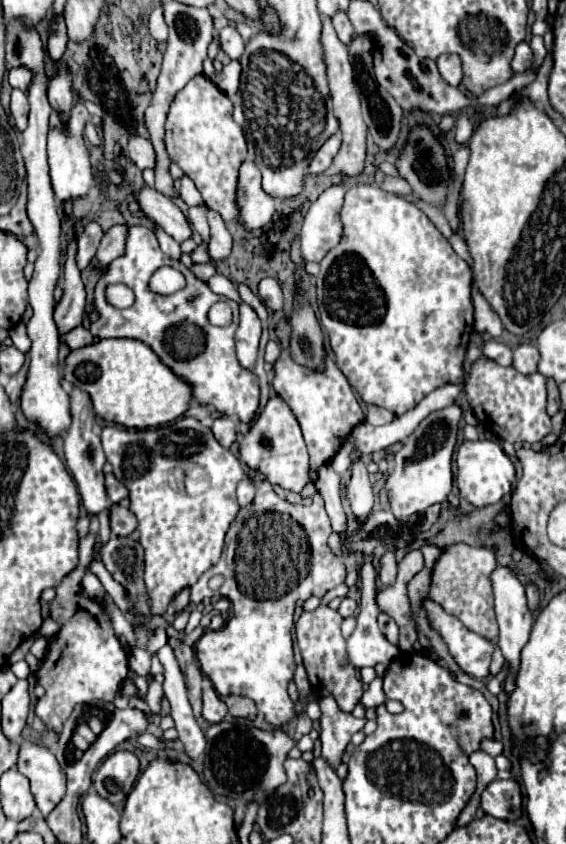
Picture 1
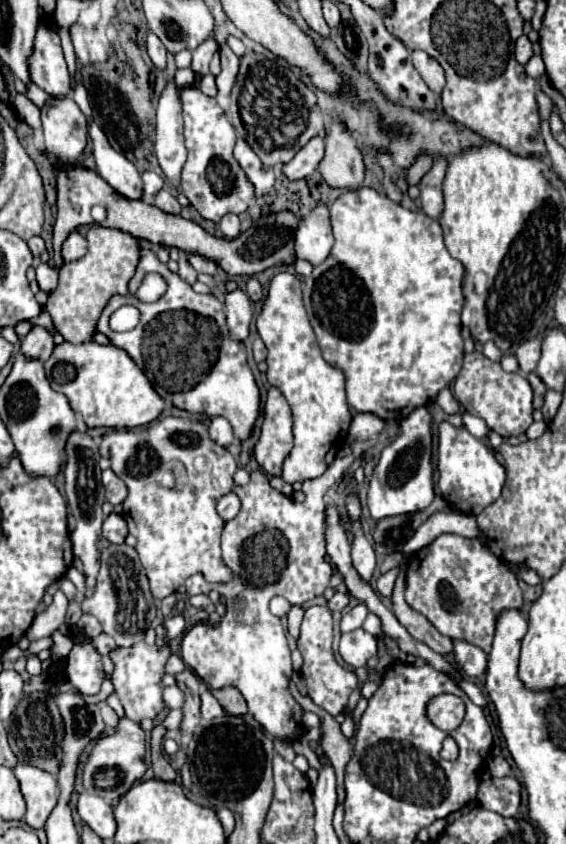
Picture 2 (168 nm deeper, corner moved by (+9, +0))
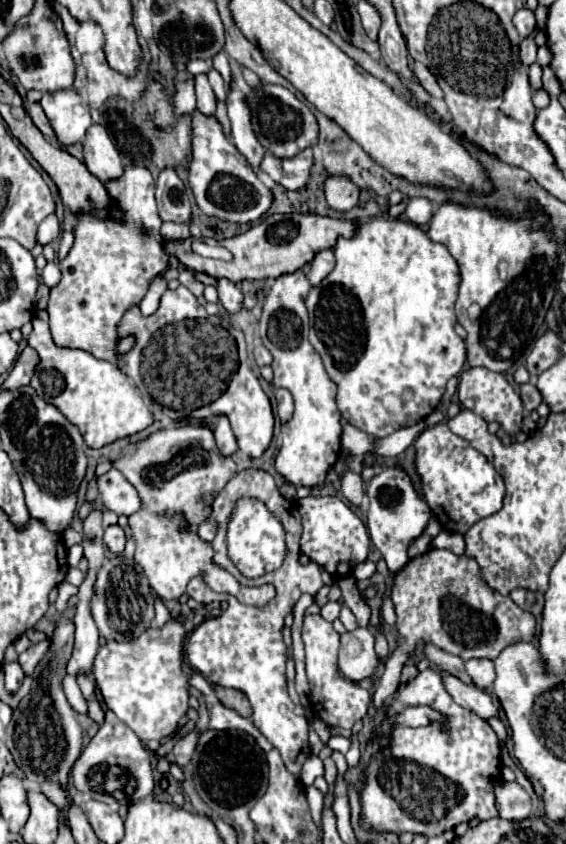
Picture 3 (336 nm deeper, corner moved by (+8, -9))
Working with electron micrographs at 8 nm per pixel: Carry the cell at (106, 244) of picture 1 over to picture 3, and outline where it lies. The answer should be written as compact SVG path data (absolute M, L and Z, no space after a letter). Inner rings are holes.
M126 167L124 175L116 181L106 181L104 183L110 197L120 205L124 211L124 225L120 221L112 219L96 219L94 215L80 215L78 217L78 227L74 231L74 247L68 253L64 261L60 261L60 271L62 271L62 281L50 289L50 301L48 301L49 326L52 331L52 339L60 347L70 347L70 349L82 349L92 353L98 359L104 361L114 361L116 359L116 343L118 343L118 321L122 319L124 311L130 305L136 305L142 301L142 297L148 291L150 281L160 275L168 267L168 253L162 247L162 235L160 235L160 215L158 215L158 205L154 197L154 179L148 169L144 167Z

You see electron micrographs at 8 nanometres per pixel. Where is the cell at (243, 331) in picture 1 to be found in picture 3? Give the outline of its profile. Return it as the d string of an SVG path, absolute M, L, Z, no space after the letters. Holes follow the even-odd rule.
M218 279L218 297L220 297L220 303L224 305L224 309L234 315L234 313L240 313L242 311L242 291L238 285L234 285L232 281L228 279Z

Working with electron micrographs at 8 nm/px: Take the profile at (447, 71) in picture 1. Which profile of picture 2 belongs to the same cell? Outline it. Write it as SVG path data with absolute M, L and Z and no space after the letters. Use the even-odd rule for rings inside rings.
M413 50L413 64L419 70L421 78L425 80L425 84L435 92L441 94L443 86L445 86L445 72L439 66L439 62L435 58L431 58L427 52L423 50Z

